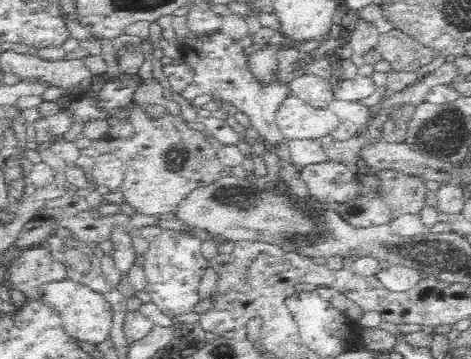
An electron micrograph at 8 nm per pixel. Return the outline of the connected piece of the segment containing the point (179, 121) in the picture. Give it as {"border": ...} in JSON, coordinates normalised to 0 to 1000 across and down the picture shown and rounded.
{"border":[[[289,306],[278,320],[274,340],[255,340],[255,334],[238,334],[231,343],[231,362],[217,382],[236,398],[231,423],[240,426],[263,457],[261,510],[257,513],[257,535],[276,579],[289,585],[293,596],[312,602],[331,602],[340,593],[369,593],[380,565],[403,543],[412,526],[450,515],[484,490],[486,471],[467,454],[459,418],[450,412],[446,396],[437,393],[427,365],[410,362],[399,351],[386,320],[367,323],[357,309],[329,334],[318,334]]]}

